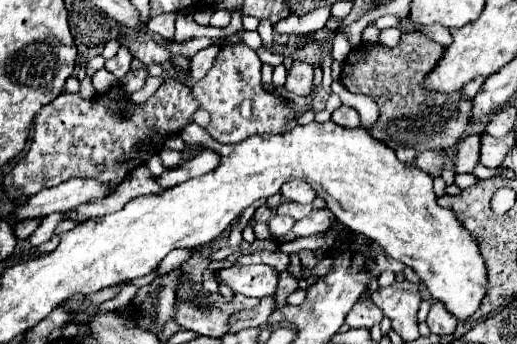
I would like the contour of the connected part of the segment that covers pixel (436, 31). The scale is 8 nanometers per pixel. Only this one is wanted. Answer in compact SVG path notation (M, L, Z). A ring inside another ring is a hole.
M421 26L421 34L425 34L425 36L429 36L431 40L435 40L437 44L441 44L443 48L447 46L447 44L451 44L451 32L449 30L445 30L445 28L439 28L439 26Z

